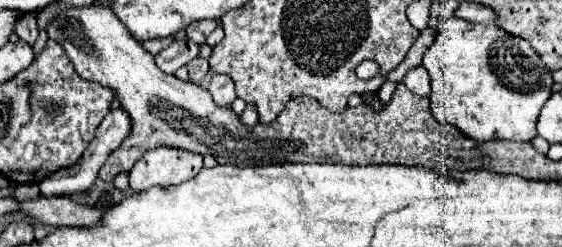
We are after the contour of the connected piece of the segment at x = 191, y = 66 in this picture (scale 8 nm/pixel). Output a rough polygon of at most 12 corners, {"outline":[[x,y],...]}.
{"outline":[[201,57],[187,63],[189,79],[199,83],[209,73],[209,63]]}

